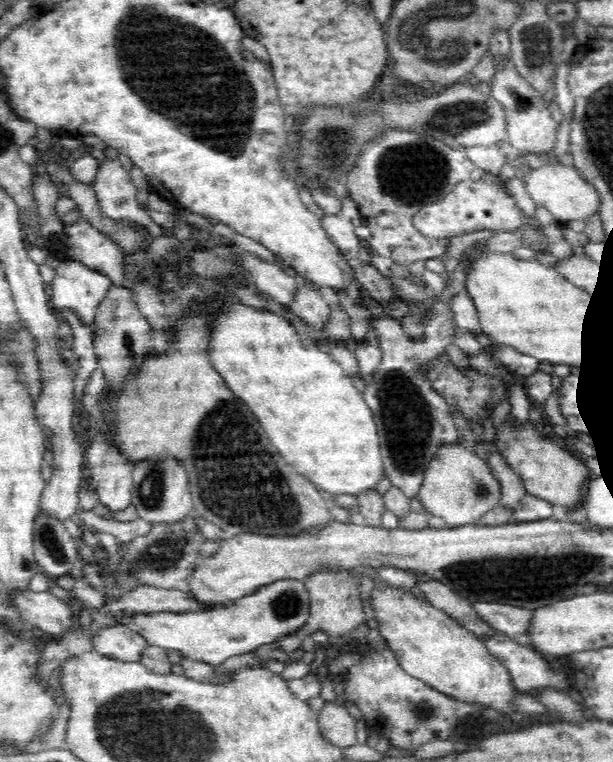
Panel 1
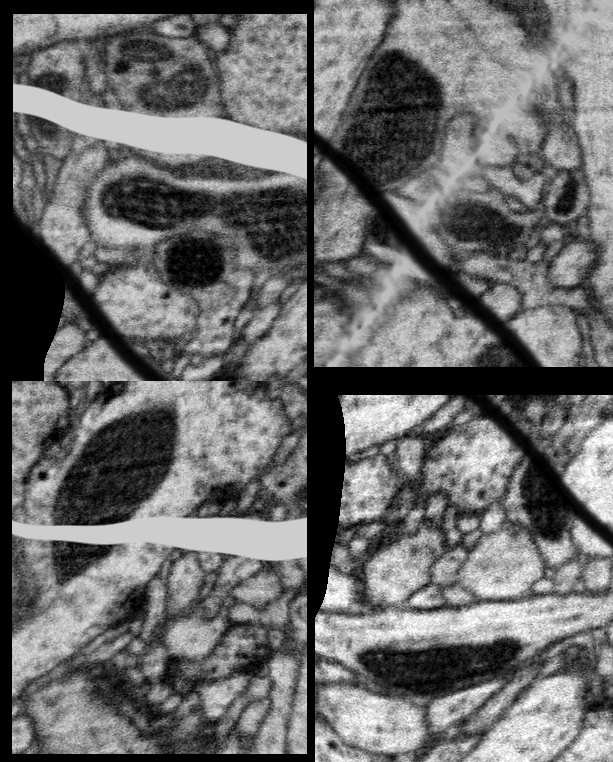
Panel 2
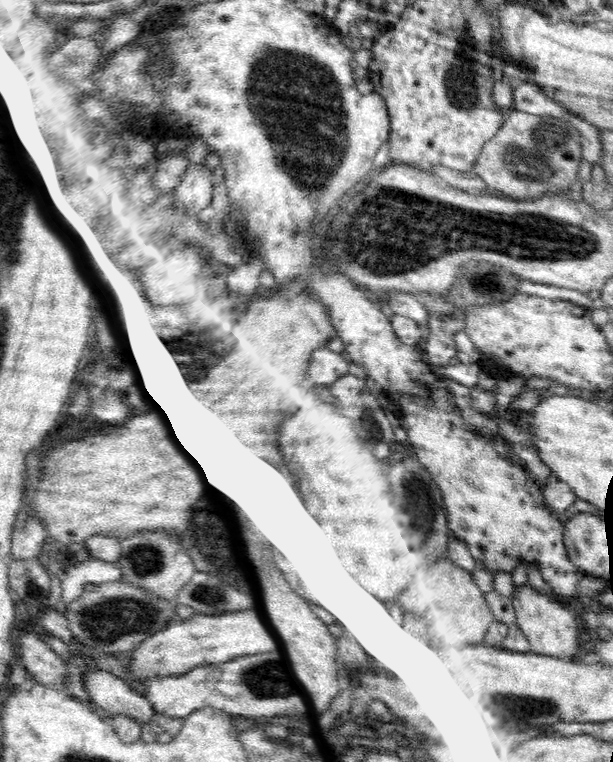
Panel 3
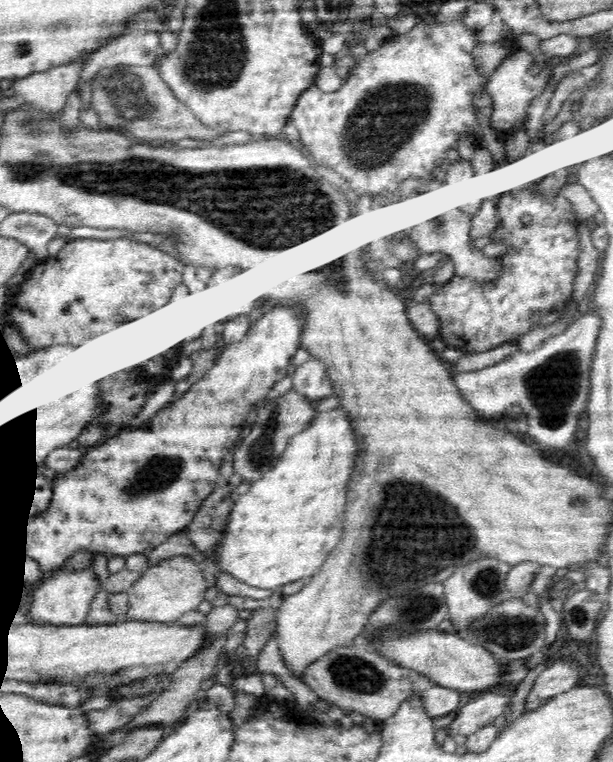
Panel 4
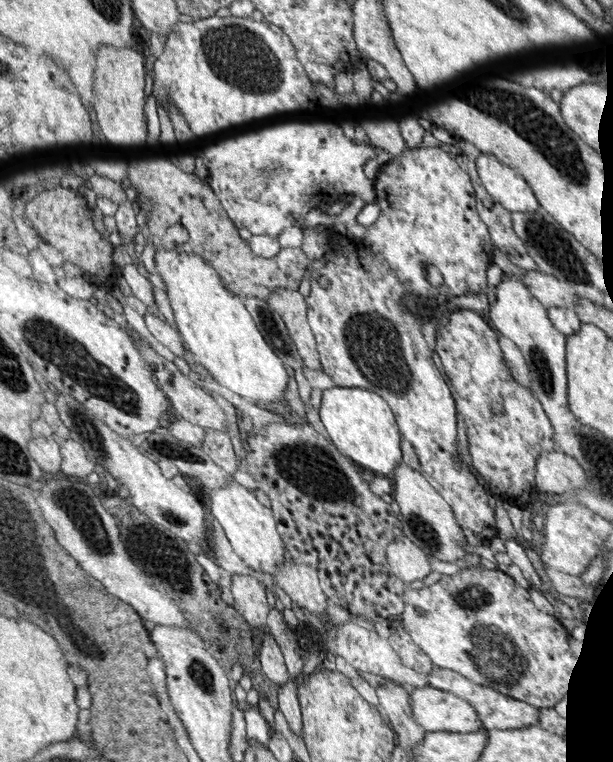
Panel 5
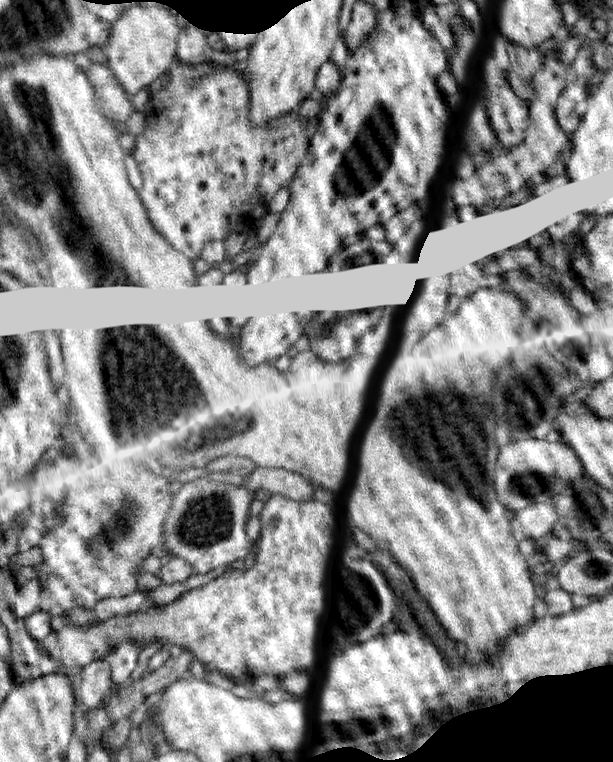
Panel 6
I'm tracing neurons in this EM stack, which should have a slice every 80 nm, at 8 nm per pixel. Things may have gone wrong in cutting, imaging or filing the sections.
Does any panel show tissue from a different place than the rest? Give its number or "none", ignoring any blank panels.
5

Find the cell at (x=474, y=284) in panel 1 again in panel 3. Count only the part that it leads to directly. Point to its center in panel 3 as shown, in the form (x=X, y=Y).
(x=586, y=447)

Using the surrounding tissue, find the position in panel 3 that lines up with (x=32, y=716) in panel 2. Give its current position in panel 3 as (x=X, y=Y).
(x=307, y=340)

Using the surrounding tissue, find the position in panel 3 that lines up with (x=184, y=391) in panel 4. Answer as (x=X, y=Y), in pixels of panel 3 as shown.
(x=457, y=394)

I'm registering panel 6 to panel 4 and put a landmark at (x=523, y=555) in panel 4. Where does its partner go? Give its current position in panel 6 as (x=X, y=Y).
(x=498, y=527)

